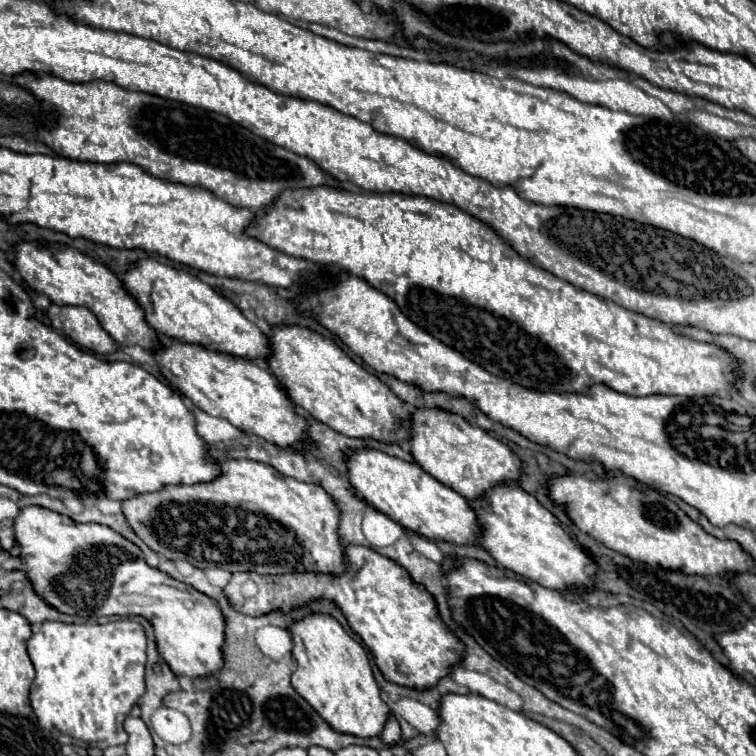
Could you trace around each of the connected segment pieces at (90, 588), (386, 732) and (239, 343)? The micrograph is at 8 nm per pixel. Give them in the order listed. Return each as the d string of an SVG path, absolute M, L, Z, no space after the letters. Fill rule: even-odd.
M36 505L24 507L20 511L20 515L14 521L14 529L16 529L16 541L22 547L20 557L24 559L24 571L28 573L36 593L40 593L40 597L44 597L48 605L52 605L62 613L80 615L80 617L142 615L152 623L160 655L166 659L166 663L178 677L202 679L220 673L220 669L224 667L222 647L226 639L226 617L222 615L220 605L212 597L196 591L192 585L176 581L170 575L150 567L144 561L144 553L140 551L138 545L124 539L120 533L116 533L106 525L74 523L66 515ZM132 595L140 595L152 601L132 601Z
M394 715L388 717L388 721L386 721L380 737L382 737L382 741L384 741L388 747L392 747L392 745L396 745L396 741L400 741L400 725L398 725L398 721L396 721Z
M146 259L126 271L124 287L144 307L146 321L152 329L164 337L252 361L266 361L272 353L270 339L258 329L258 325L248 321L238 307L188 271L162 265L156 259Z

